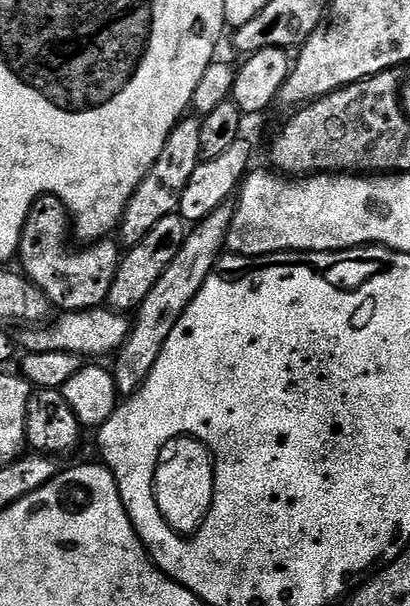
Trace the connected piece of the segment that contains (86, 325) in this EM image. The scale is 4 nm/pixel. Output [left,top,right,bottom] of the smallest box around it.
[16,306,132,358]

